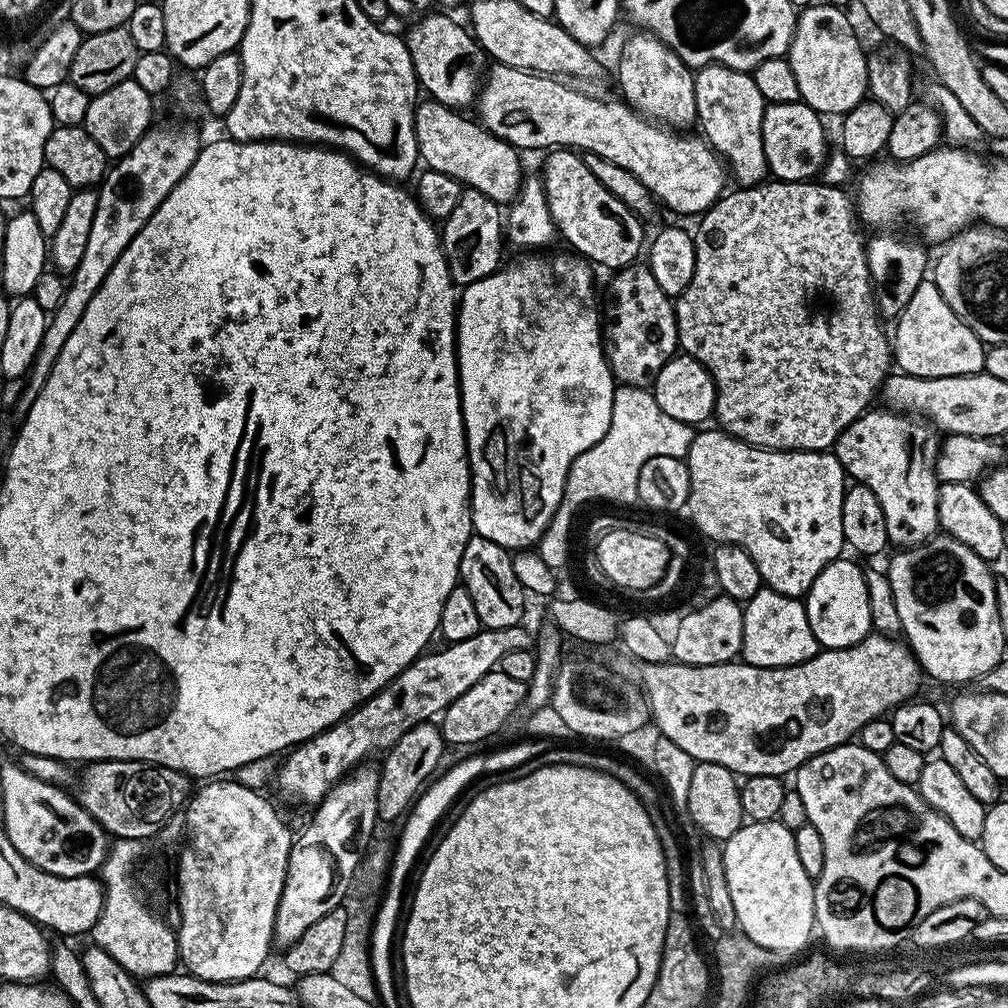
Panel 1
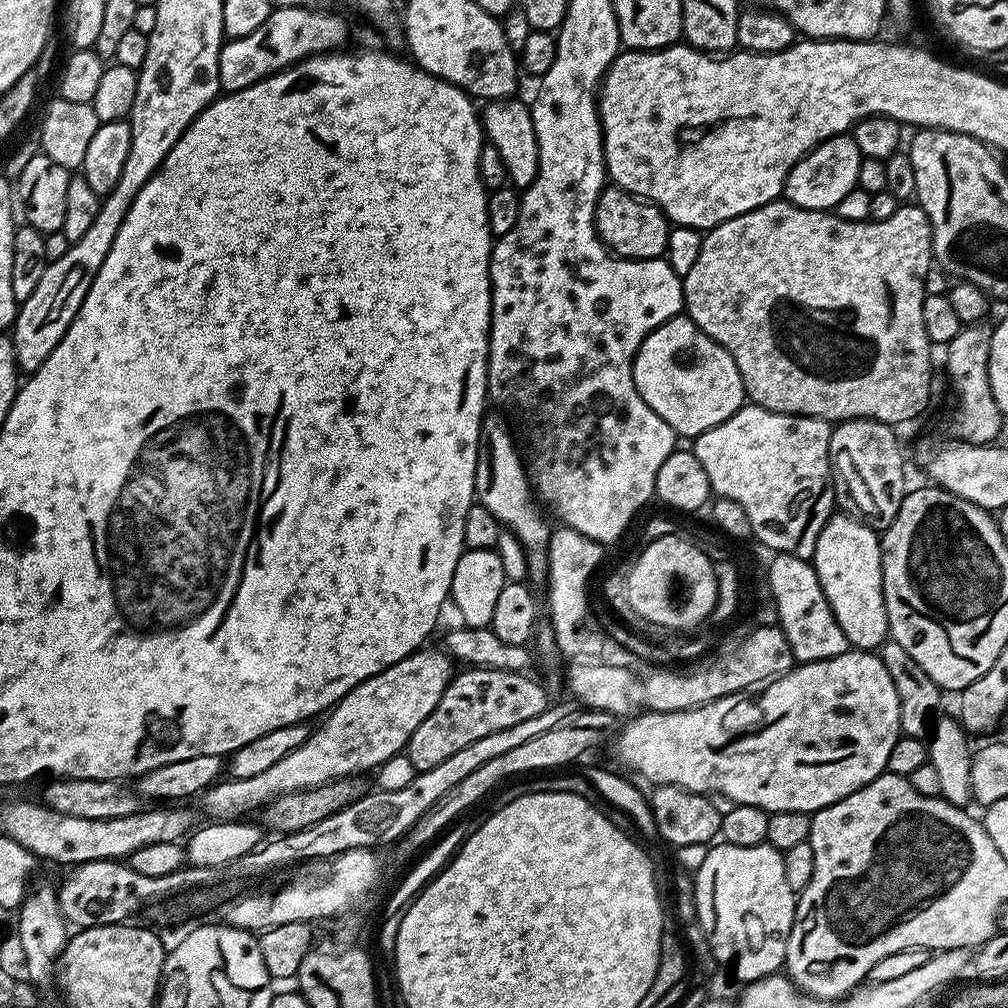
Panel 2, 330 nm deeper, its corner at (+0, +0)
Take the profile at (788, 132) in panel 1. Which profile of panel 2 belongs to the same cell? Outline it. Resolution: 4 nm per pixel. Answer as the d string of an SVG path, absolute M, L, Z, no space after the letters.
M851 135L831 136L818 147L810 149L790 170L784 180L783 199L797 204L799 208L819 212L835 209L836 204L842 202L842 198L846 198L846 194L850 194L850 190L856 187L861 159L858 146L852 141Z

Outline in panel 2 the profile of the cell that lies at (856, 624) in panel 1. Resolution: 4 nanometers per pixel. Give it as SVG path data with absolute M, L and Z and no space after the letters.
M834 514L823 530L818 534L816 553L812 556L811 563L816 569L822 590L826 594L826 602L830 602L830 610L842 626L842 634L846 634L849 645L853 649L860 648L879 649L889 639L888 615L884 605L884 579L882 578L882 558L880 546L882 540L877 529L868 527L853 516Z

